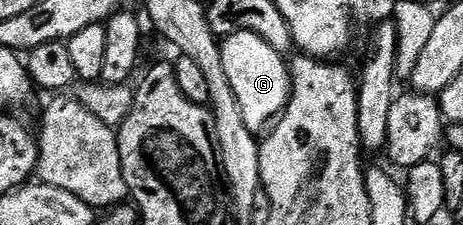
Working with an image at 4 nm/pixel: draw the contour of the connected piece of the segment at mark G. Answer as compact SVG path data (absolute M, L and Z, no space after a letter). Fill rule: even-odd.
M246 30L225 37L221 42L221 51L227 80L231 80L231 89L235 92L235 100L239 100L247 128L254 132L264 131L289 103L289 66L281 59L284 58L282 51L271 48L267 40Z

